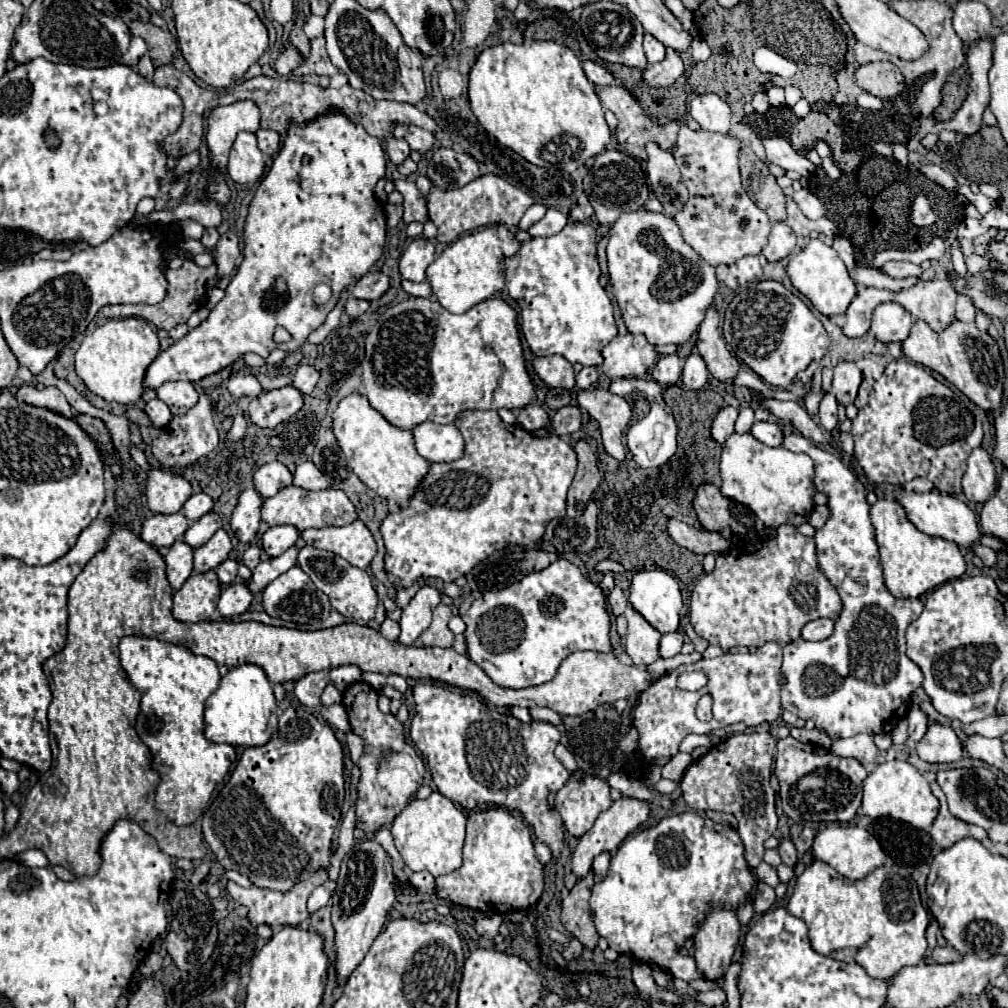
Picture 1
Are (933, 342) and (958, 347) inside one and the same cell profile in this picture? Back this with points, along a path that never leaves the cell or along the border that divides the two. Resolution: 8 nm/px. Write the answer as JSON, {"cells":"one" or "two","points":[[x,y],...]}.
{"cells":"one","points":[[941,353],[954,347]]}

